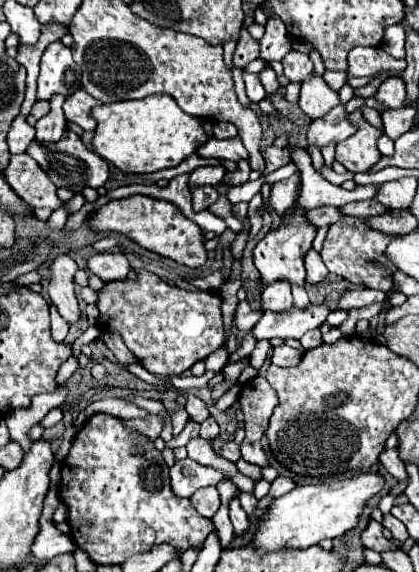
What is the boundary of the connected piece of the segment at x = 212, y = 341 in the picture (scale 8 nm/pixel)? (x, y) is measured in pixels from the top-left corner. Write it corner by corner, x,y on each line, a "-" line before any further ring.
130,269
126,279
108,281
96,293
98,293
96,307
100,311
96,319
96,327
102,333
120,335
126,347
140,359
142,367
150,371
152,375
160,375
160,377
182,375
196,361
206,359
212,351
216,351
224,343
222,313
220,313
222,295
218,291
186,291
186,289
164,283
158,275
148,273
144,269

